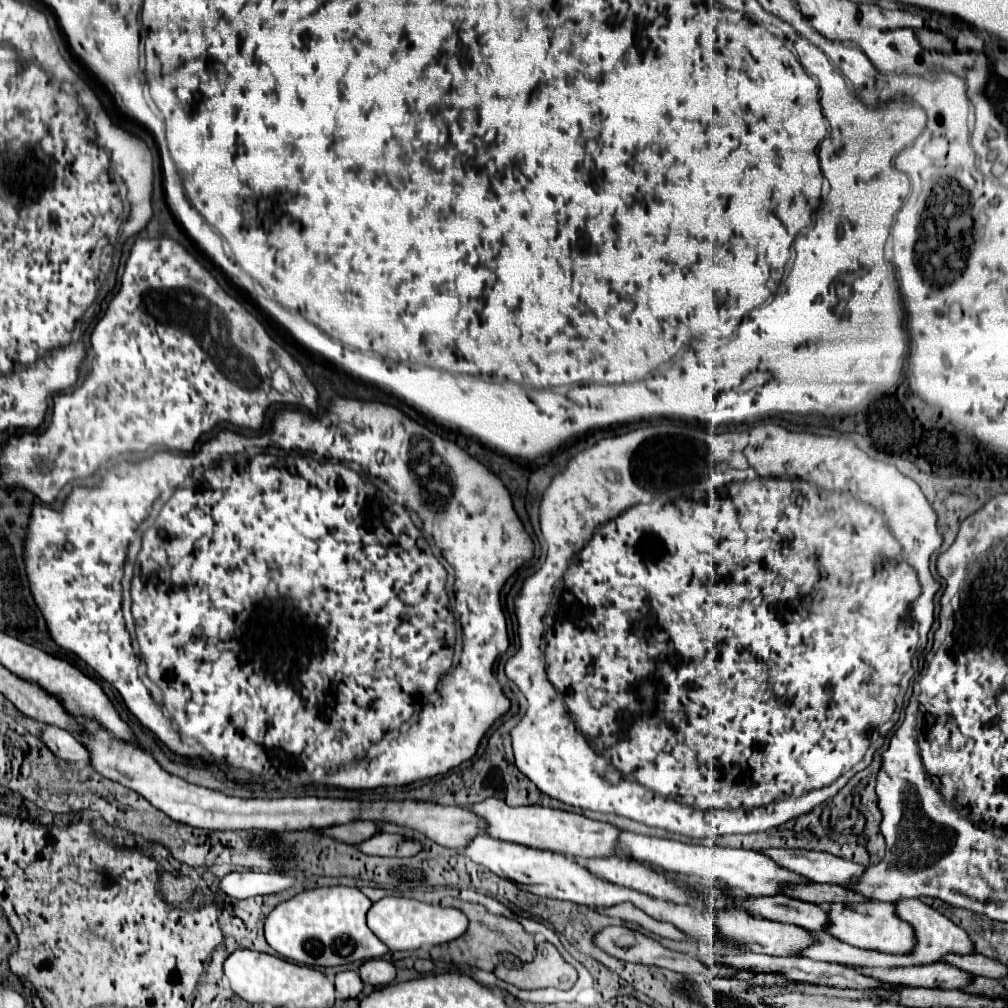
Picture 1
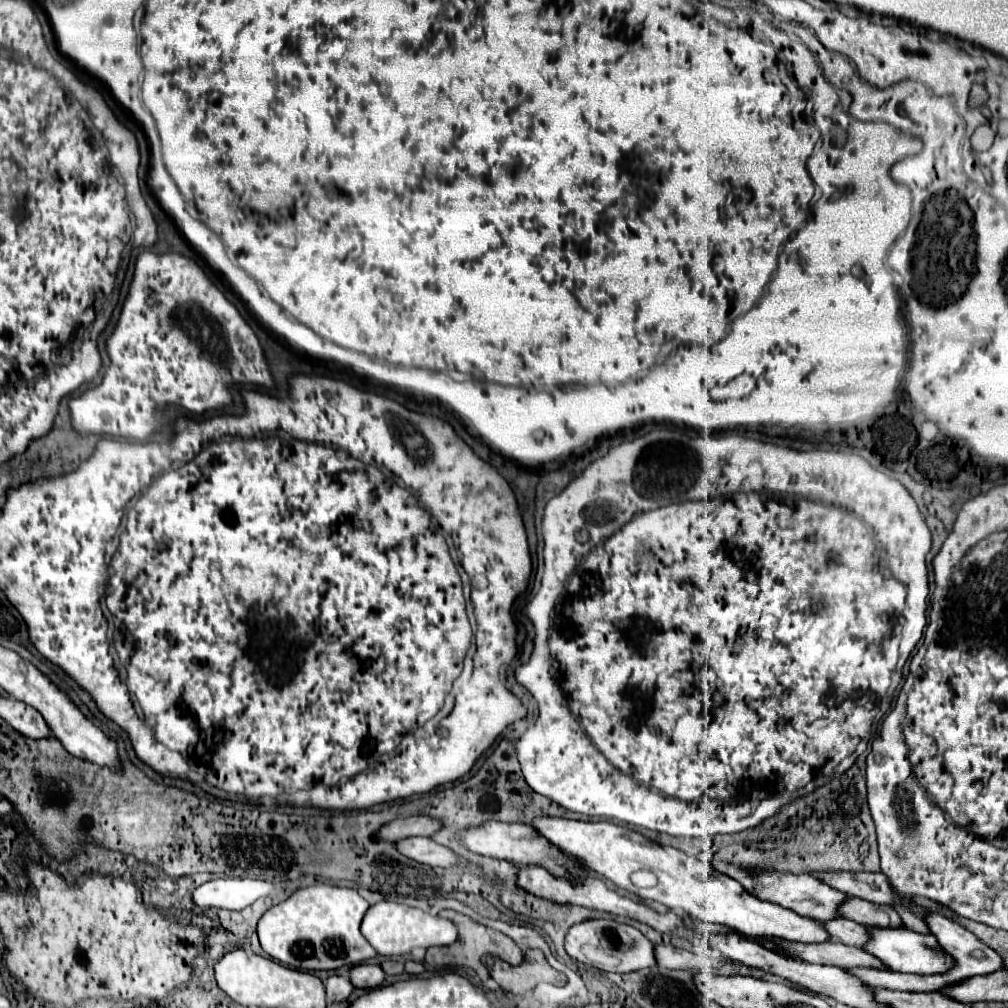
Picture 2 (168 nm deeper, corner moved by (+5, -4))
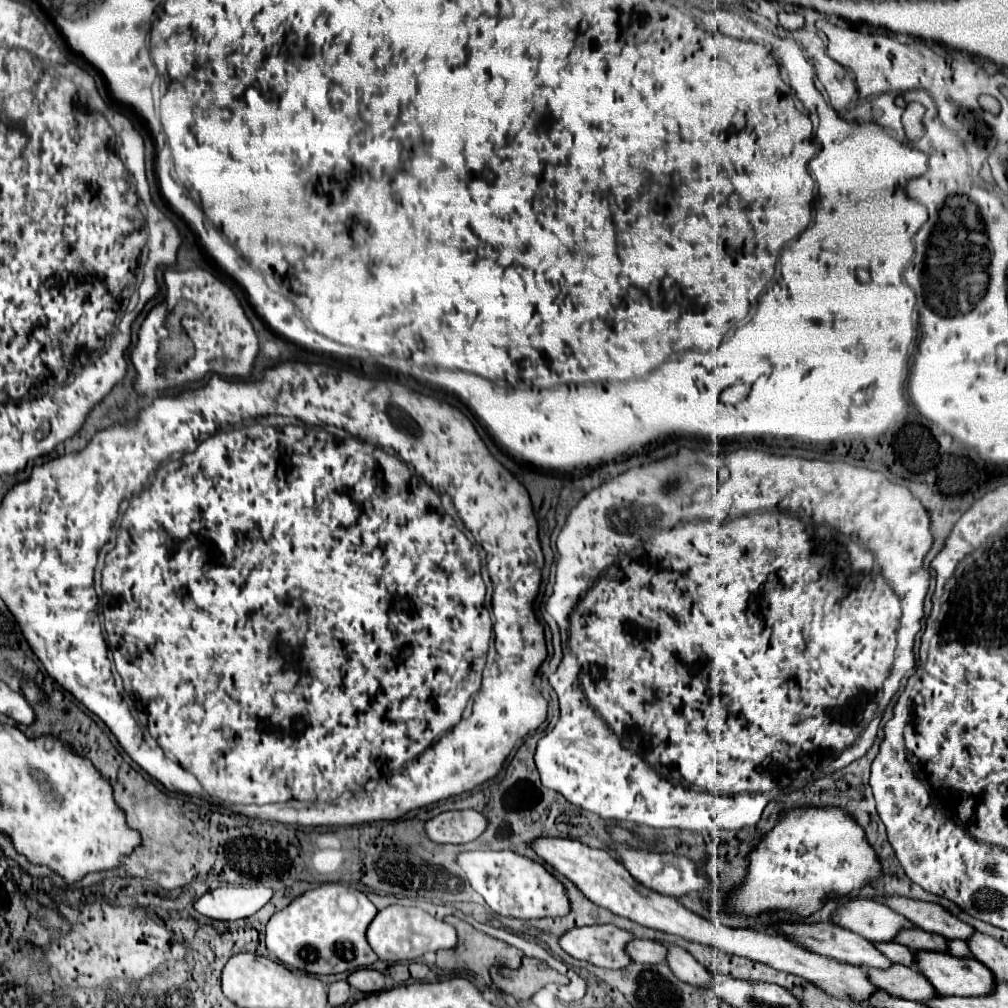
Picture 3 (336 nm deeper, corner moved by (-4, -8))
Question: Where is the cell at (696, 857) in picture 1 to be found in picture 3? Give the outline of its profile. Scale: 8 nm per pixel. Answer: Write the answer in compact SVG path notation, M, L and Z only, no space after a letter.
M868 899L846 901L834 913L834 919L838 925L862 935L872 943L892 943L900 931L914 927L914 923L892 911L888 905Z

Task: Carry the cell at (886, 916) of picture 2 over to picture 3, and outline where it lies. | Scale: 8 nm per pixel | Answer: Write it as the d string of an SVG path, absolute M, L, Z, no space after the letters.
M908 929L898 933L896 941L900 941L902 945L910 947L912 951L940 951L940 953L948 953L948 943L944 937L936 935L936 933L928 933L924 929Z

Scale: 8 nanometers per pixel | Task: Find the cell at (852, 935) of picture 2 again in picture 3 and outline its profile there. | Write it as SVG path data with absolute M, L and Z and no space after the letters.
M884 943L884 945L876 945L884 955L888 955L888 959L892 959L894 963L906 965L906 967L914 967L916 965L916 955L914 951L910 951L908 947L900 945L900 943Z

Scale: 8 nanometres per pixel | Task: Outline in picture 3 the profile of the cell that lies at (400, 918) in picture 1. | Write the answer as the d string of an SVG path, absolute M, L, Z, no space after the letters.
M390 905L372 919L366 931L368 945L382 961L408 961L422 957L428 951L438 949L454 949L456 947L456 929L452 925L432 917L430 913L418 909L418 907L402 907L402 905Z

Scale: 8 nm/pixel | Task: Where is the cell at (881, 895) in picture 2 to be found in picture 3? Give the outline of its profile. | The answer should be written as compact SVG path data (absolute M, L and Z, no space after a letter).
M886 897L886 899L876 899L876 901L886 903L890 909L896 909L900 915L910 919L916 927L942 935L946 939L968 941L974 933L970 925L950 915L942 905L936 905L936 903L924 903L924 901L914 901L906 897Z

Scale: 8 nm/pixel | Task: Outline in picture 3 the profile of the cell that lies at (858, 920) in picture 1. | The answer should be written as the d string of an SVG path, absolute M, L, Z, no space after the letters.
M916 953L916 965L920 973L926 973L928 981L936 987L940 995L954 995L954 997L984 997L992 995L996 989L994 973L976 959L960 959L950 953Z

